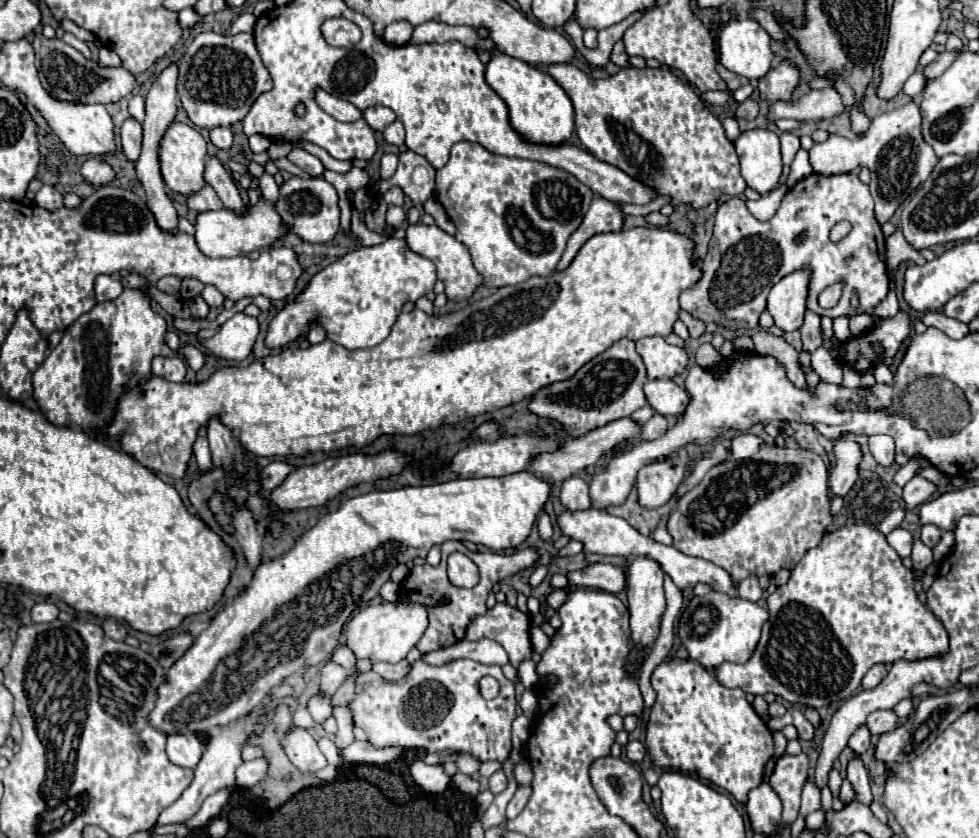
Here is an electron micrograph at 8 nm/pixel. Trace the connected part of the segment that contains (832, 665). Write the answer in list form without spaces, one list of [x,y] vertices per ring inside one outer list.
[[[845,525],[845,527],[841,527],[841,529],[837,529],[833,533],[827,533],[815,549],[809,549],[803,555],[803,561],[799,561],[799,565],[791,571],[789,581],[785,585],[777,587],[777,591],[767,597],[767,607],[769,607],[769,619],[763,625],[763,635],[761,635],[761,641],[759,641],[759,645],[755,649],[753,657],[747,663],[743,663],[743,665],[739,665],[739,663],[723,663],[721,667],[717,667],[715,675],[717,675],[719,683],[723,683],[725,687],[739,687],[739,689],[743,689],[745,693],[751,693],[751,695],[773,693],[773,695],[781,697],[783,701],[787,701],[787,703],[797,703],[797,705],[803,705],[803,707],[819,709],[823,705],[849,699],[857,691],[857,687],[861,685],[863,675],[877,663],[895,663],[899,659],[905,659],[905,661],[925,659],[925,657],[933,657],[933,655],[945,653],[947,645],[949,645],[947,633],[945,633],[941,621],[917,599],[917,593],[913,589],[913,571],[907,569],[901,563],[901,557],[885,541],[885,535],[879,533],[873,525]]]

